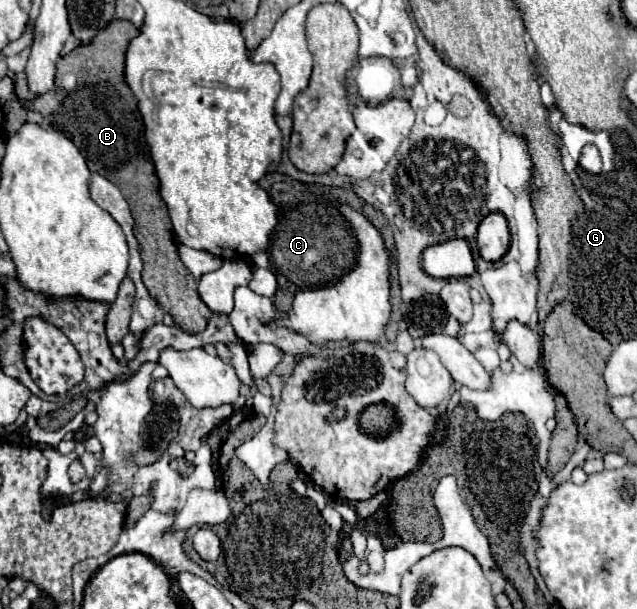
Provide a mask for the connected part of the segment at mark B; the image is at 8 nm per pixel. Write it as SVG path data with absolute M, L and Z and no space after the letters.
M117 18L111 20L111 26L107 26L103 34L95 36L91 46L77 46L71 54L67 54L71 58L61 58L57 62L57 76L75 74L77 86L65 92L61 102L47 96L45 100L39 98L27 108L39 110L57 130L65 132L81 150L89 170L103 174L109 182L115 182L115 186L127 190L123 196L127 202L131 202L131 210L135 214L135 236L139 238L141 258L145 264L143 284L161 304L161 308L175 318L181 330L197 334L205 330L211 310L199 298L197 282L177 254L173 226L167 206L159 194L159 178L145 142L145 126L137 108L137 98L125 82L125 54L135 36L139 36L139 30L131 26L131 22Z

